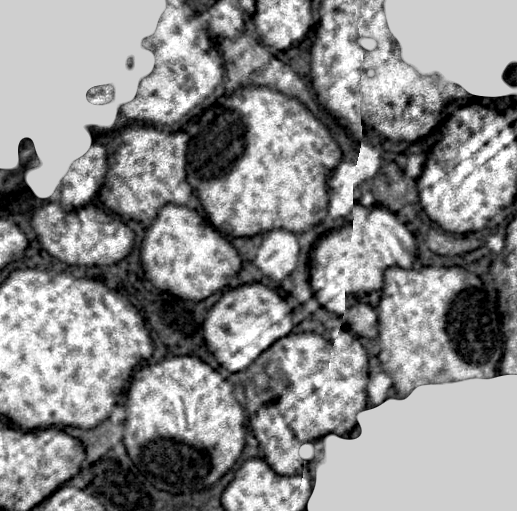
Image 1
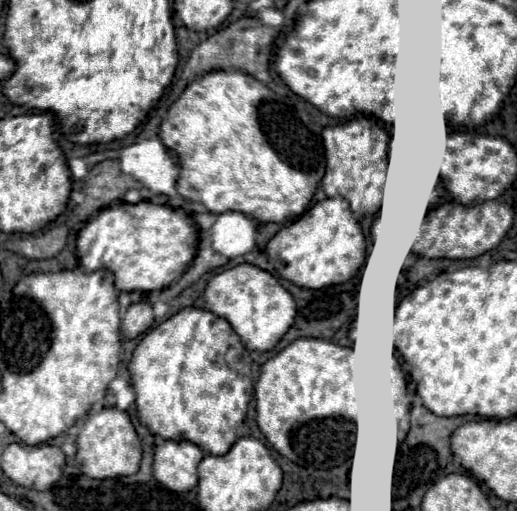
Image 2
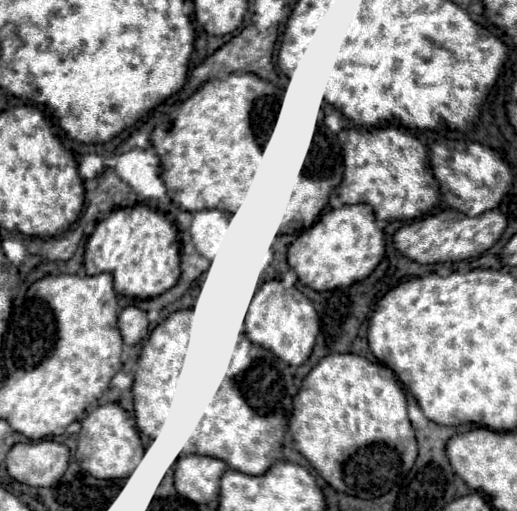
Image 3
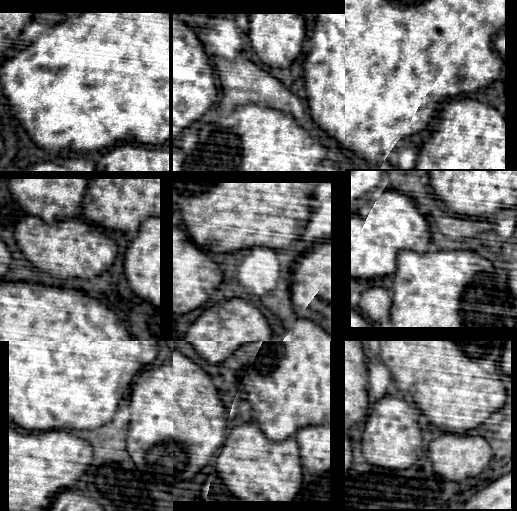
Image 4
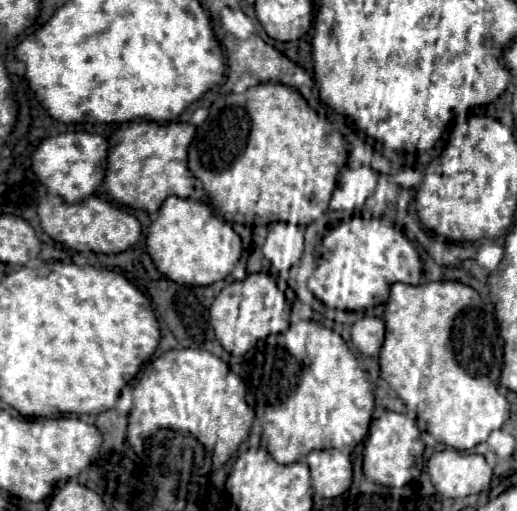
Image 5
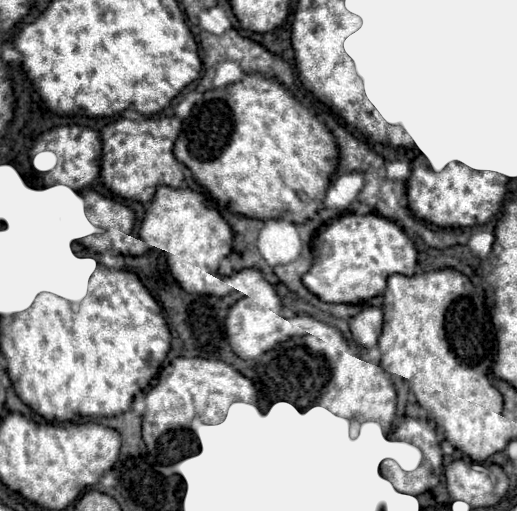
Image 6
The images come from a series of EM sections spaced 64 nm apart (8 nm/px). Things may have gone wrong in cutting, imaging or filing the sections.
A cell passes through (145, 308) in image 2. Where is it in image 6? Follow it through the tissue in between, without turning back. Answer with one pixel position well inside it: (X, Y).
(367, 327)

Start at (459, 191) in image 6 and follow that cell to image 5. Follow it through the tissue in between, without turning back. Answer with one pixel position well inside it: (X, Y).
(469, 193)

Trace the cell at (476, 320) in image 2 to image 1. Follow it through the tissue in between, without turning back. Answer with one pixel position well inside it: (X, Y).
(56, 349)

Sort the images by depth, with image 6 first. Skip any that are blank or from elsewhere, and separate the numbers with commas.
6, 5, 3, 4, 1, 2

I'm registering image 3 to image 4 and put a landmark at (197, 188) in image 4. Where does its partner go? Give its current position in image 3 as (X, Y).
(313, 170)

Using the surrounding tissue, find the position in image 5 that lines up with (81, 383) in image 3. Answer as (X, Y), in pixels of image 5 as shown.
(420, 391)

